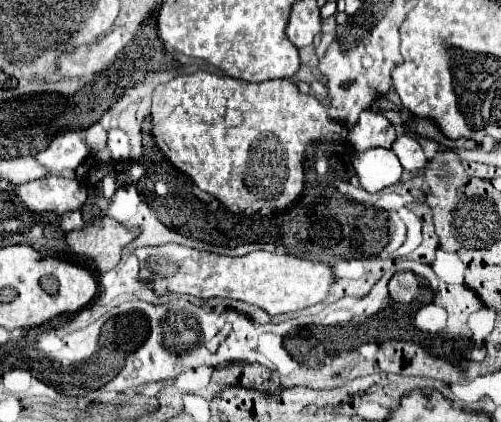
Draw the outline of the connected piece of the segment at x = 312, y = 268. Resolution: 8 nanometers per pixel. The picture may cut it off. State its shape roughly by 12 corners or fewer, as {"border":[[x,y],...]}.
{"border":[[174,243],[146,249],[158,297],[238,299],[270,317],[320,303],[326,263]]}

